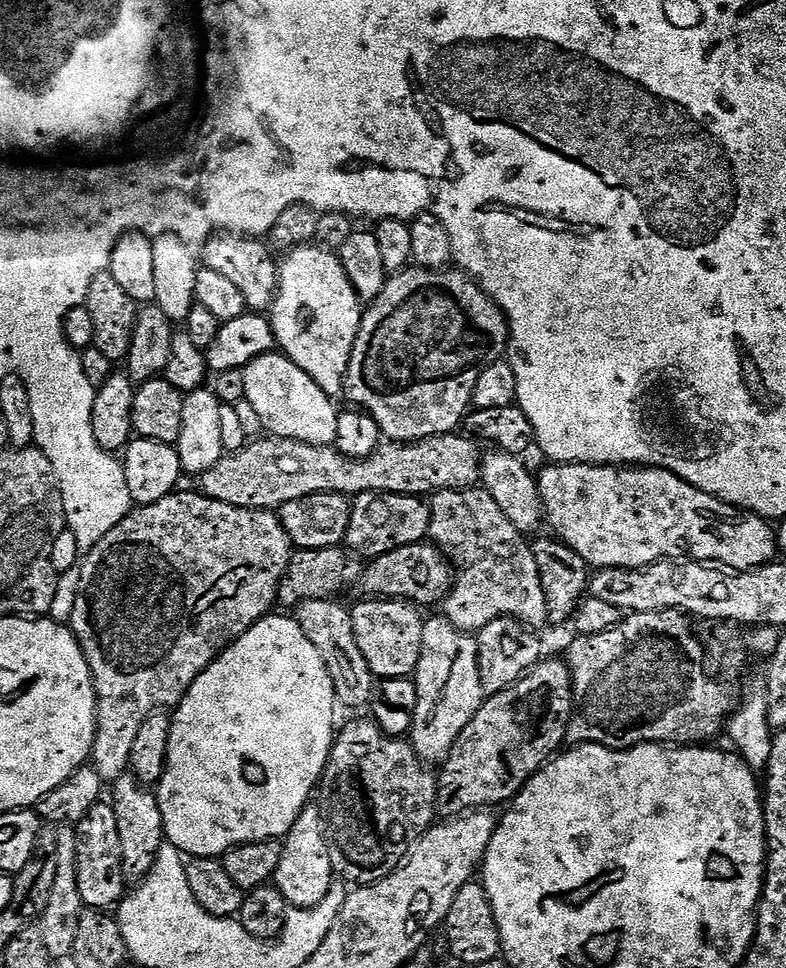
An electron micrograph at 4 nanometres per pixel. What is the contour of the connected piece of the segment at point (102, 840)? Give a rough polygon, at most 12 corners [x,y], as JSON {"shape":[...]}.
{"shape":[[96,804],[77,834],[77,882],[90,908],[126,899],[118,814]]}

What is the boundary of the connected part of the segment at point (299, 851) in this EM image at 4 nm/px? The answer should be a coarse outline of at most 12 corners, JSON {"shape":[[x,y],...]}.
{"shape":[[309,806],[274,886],[293,909],[333,895],[326,816]]}

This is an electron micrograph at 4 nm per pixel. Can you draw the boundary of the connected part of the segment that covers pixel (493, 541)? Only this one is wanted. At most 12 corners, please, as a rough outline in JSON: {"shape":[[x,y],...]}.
{"shape":[[487,488],[438,492],[456,571],[442,615],[479,634],[547,625],[529,537]]}

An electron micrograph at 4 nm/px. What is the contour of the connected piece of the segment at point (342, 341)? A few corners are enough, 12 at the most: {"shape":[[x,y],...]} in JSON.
{"shape":[[300,246],[270,313],[283,355],[343,397],[360,295],[343,259]]}

